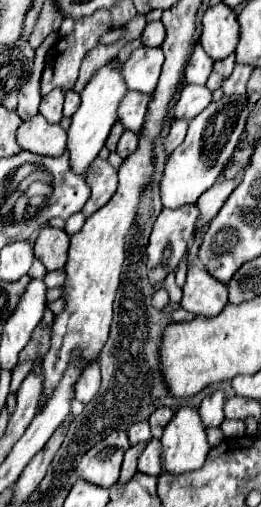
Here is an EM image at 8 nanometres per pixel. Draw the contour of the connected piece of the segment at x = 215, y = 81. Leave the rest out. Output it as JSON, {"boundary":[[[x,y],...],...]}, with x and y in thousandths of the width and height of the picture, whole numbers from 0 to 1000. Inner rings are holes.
{"boundary":[[[897,108],[828,120],[828,124],[820,124],[820,140],[812,140],[812,148],[805,148],[789,172],[797,172],[805,179],[835,176],[835,172],[851,168],[851,160],[889,144],[889,136],[897,136]]]}

